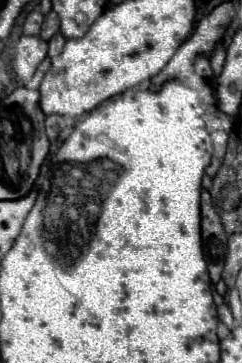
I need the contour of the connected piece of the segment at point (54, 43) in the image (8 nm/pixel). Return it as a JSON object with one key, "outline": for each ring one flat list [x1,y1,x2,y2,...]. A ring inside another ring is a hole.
{"outline":[[62,32,54,34,54,36,52,36,52,40,48,42,48,46,50,46,50,50,48,50,48,56,50,56,50,58,56,58,56,56,62,52,64,44,66,44,66,38,62,36]]}

